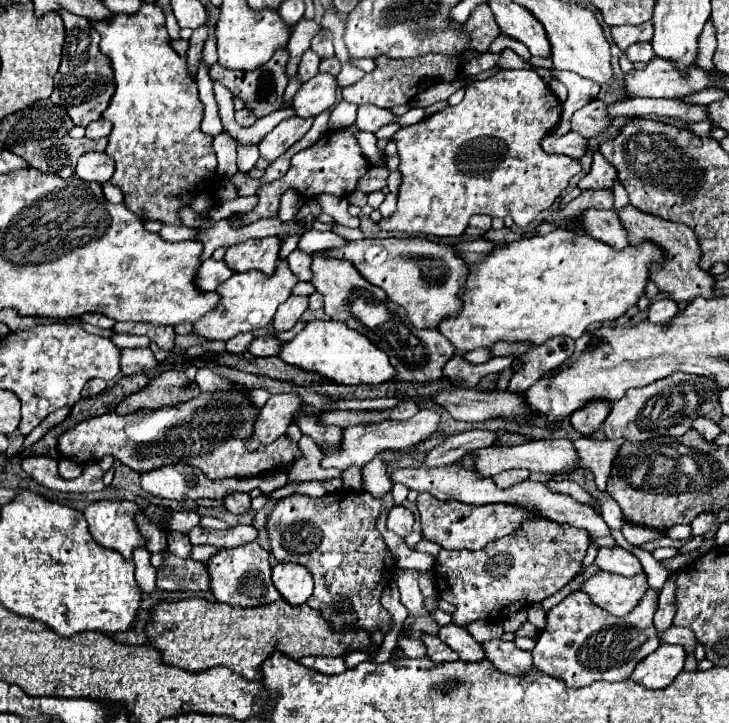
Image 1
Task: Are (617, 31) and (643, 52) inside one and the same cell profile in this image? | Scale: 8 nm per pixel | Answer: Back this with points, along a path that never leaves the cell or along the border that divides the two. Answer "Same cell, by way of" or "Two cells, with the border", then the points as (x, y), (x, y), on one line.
Two cells, with the border (625, 51), (632, 44), (637, 44), (638, 42), (650, 43)

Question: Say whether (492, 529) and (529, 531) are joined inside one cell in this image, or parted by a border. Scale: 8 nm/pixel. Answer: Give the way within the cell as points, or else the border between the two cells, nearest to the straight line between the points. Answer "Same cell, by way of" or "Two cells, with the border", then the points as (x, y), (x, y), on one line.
Two cells, with the border (441, 549), (481, 550), (490, 542), (499, 540), (505, 535), (513, 534), (520, 528), (521, 523), (525, 519), (535, 517)

